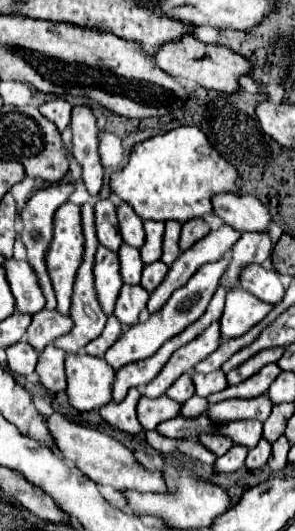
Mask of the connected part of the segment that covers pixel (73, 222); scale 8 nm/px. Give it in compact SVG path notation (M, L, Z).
M64 203L54 215L54 239L46 255L46 267L56 291L58 311L62 315L70 315L72 305L72 283L76 281L76 267L80 267L80 259L84 257L84 233L80 223L80 207L74 203Z

